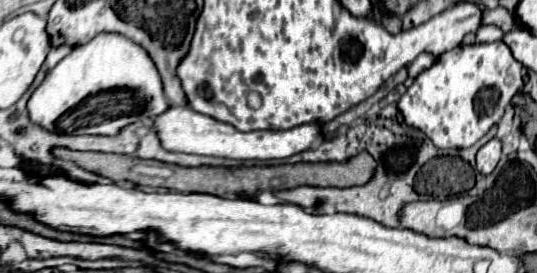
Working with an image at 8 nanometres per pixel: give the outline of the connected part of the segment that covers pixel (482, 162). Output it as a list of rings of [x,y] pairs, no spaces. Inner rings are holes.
[[[491,139],[477,151],[477,171],[483,175],[491,173],[497,165],[499,157],[501,157],[501,143],[499,143],[499,139]]]

